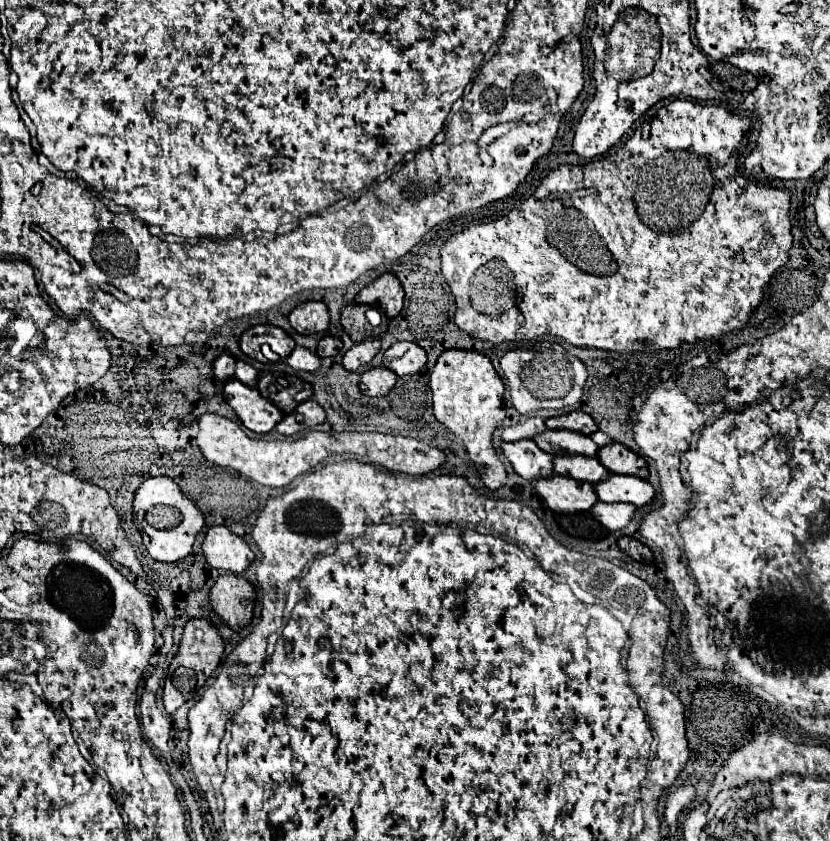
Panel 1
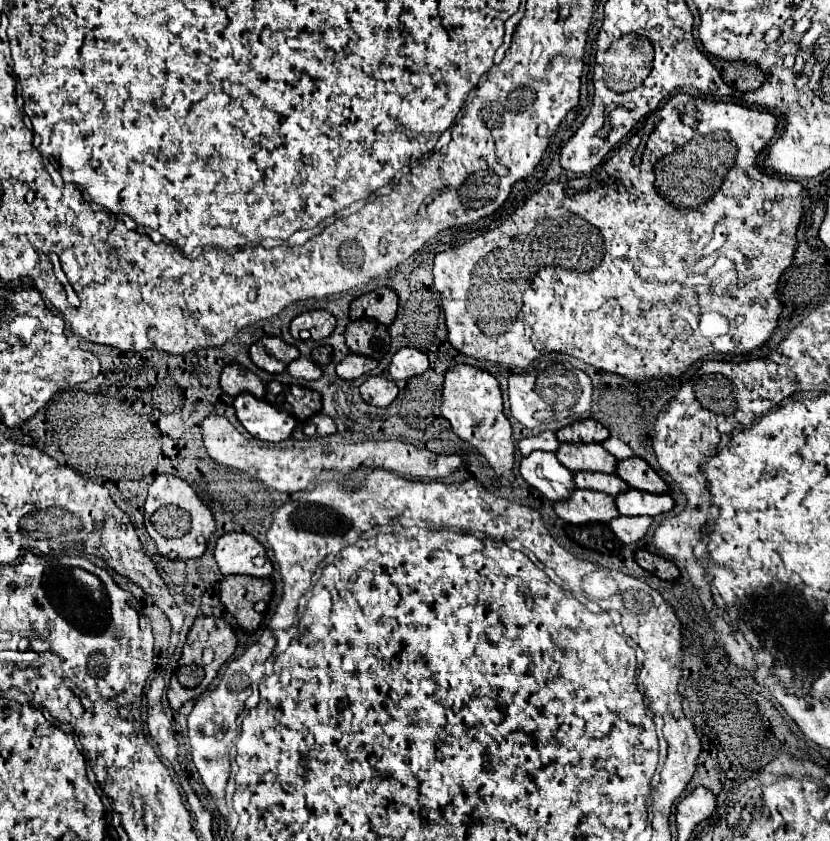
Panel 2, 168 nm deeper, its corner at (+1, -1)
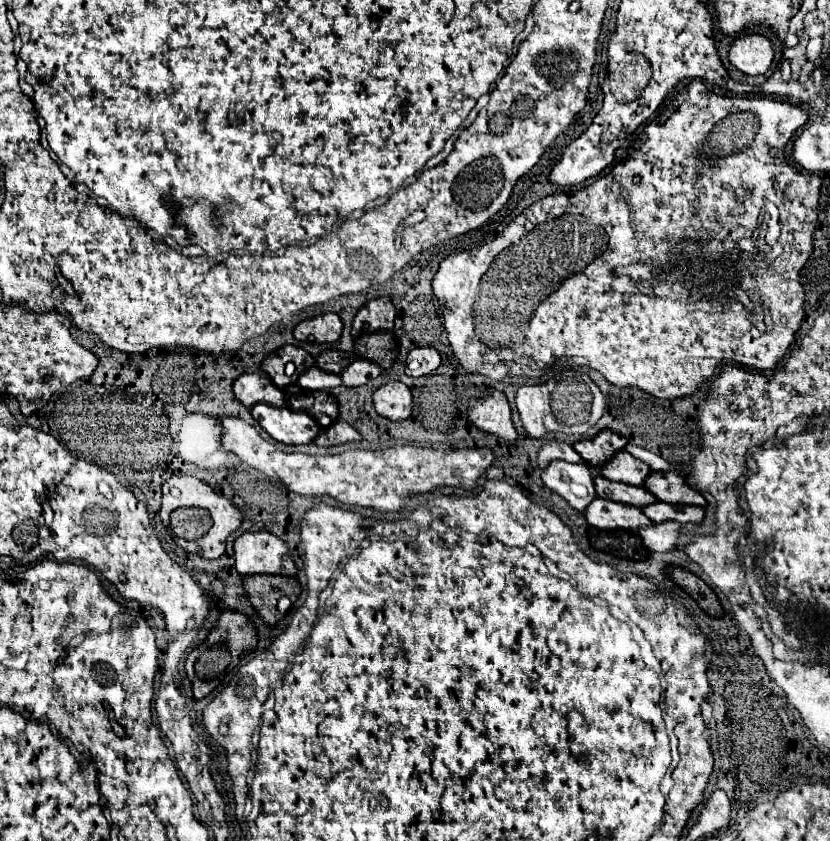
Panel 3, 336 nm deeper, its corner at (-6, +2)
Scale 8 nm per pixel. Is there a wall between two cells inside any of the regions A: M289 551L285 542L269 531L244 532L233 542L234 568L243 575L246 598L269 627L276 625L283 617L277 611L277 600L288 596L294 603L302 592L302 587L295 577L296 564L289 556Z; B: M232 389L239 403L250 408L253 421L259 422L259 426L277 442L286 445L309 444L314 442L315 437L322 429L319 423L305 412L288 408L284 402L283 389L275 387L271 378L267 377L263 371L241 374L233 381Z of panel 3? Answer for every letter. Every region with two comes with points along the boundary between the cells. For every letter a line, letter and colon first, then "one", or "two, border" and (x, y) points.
A: two, border (243, 576), (254, 573), (266, 573), (294, 577)
B: two, border (285, 406), (277, 406), (259, 401), (250, 408)

